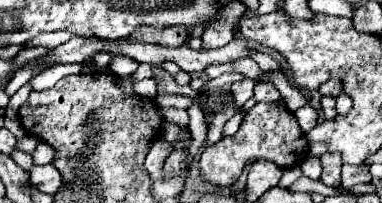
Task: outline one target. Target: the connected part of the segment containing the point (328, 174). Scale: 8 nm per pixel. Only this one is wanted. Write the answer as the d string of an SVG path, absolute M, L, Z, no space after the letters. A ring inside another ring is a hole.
M323 153L319 157L321 161L321 167L323 167L323 173L321 173L321 181L325 185L331 185L331 187L339 187L341 185L341 159L339 155L335 153Z

